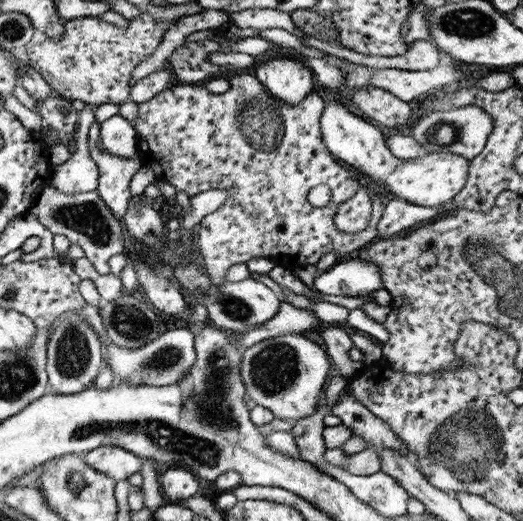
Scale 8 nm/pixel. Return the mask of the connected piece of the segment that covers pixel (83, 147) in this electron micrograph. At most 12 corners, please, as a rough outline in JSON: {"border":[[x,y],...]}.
{"border":[[94,111],[77,113],[76,149],[53,166],[49,182],[64,194],[94,191],[98,168],[88,152]]}

